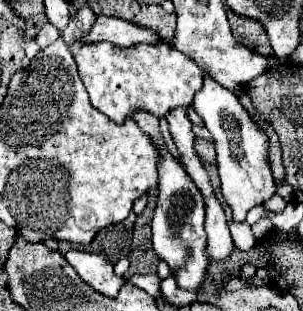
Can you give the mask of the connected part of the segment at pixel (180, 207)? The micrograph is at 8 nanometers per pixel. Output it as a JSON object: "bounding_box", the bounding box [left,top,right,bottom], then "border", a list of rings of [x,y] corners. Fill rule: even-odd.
{"bounding_box":[134,110,208,292],"border":[[[134,110],[134,122],[152,136],[158,152],[160,152],[160,162],[158,162],[158,204],[154,210],[152,218],[152,246],[154,252],[160,260],[164,260],[172,276],[176,278],[176,284],[182,290],[198,292],[200,286],[206,280],[208,272],[208,254],[206,254],[206,232],[204,232],[204,216],[206,216],[206,206],[204,198],[198,188],[194,188],[192,178],[186,174],[186,170],[174,160],[174,156],[168,152],[166,142],[158,130],[158,118],[146,114],[146,110]]]}

